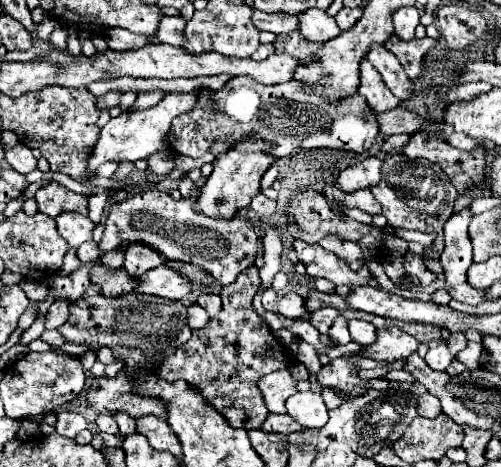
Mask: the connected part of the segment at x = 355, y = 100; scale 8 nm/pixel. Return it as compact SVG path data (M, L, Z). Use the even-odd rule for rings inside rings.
M232 77L220 91L204 89L198 97L196 107L190 113L178 115L172 121L168 141L178 153L188 155L192 159L202 157L216 139L234 145L250 133L274 141L276 149L272 153L276 157L290 155L296 147L328 147L364 153L374 145L378 137L378 123L364 97L352 95L338 103L328 103L316 93L306 95L300 87L302 85L296 81L280 85L262 85L256 83L252 77Z

